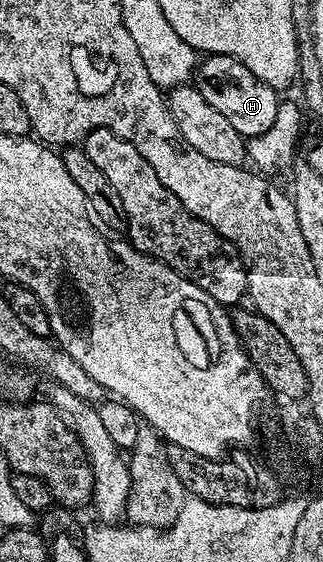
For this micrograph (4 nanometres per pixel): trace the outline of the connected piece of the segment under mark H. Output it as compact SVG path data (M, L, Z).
M206 55L195 69L195 86L235 130L246 138L252 138L271 130L278 123L277 96L278 89L267 86L267 82L259 82L243 62L230 56Z

